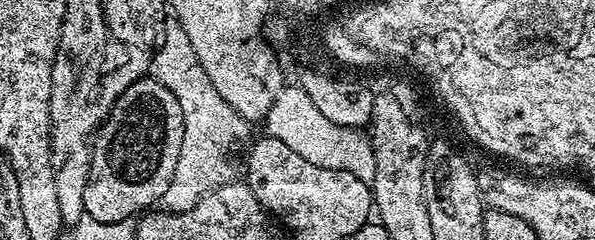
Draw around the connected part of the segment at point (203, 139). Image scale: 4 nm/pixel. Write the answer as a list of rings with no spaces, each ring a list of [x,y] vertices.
[[[173,16],[165,19],[148,74],[164,84],[164,88],[176,96],[176,104],[180,104],[180,112],[184,116],[184,144],[180,144],[180,152],[184,156],[198,154],[198,182],[206,186],[202,188],[235,181],[234,154],[230,149],[245,136],[247,119],[241,118],[230,107],[228,100],[216,92],[212,80],[208,80],[208,72],[204,72],[204,68],[200,68],[200,60],[196,60],[196,51],[188,41],[188,32],[184,32]]]

